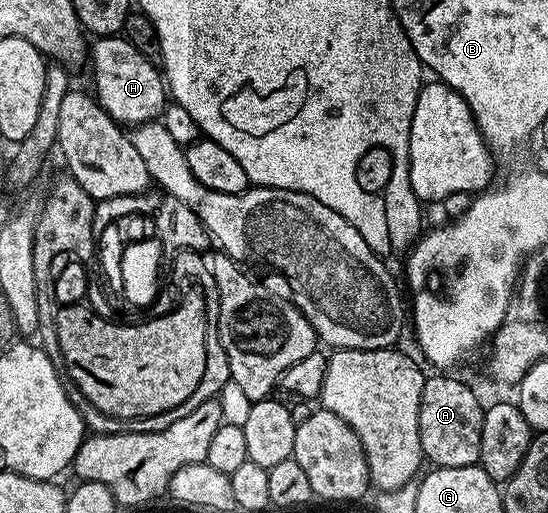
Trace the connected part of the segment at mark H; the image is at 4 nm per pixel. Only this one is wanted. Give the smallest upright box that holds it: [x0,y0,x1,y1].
[90,35,166,126]

